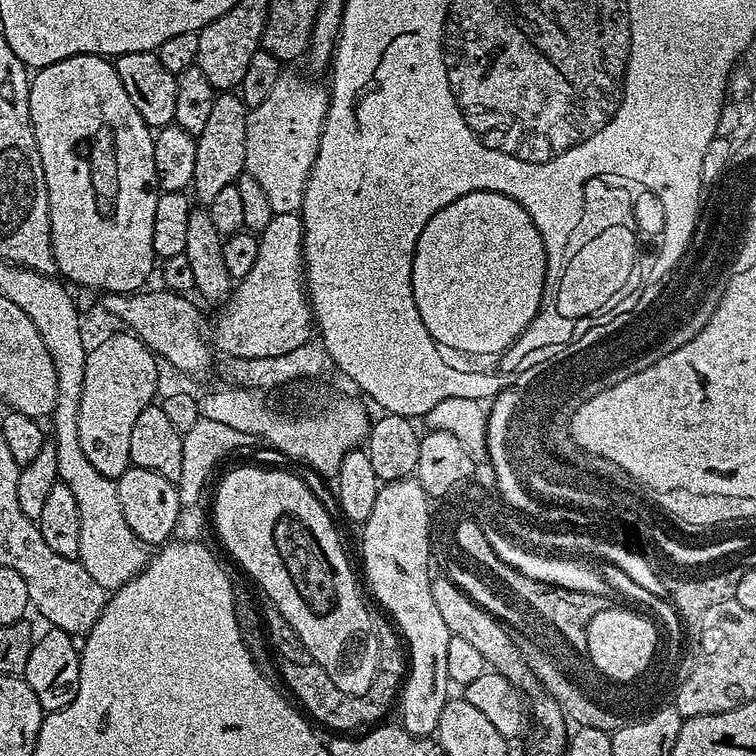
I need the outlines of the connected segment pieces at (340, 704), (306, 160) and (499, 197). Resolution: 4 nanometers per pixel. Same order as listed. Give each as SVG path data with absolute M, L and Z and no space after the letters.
M404 648L399 650L399 652L388 652L388 656L378 660L376 673L379 674L380 680L374 678L370 690L361 696L351 696L342 690L338 690L338 686L334 686L330 674L326 674L326 670L322 670L316 664L295 664L285 660L279 666L281 667L280 676L284 679L285 684L283 684L283 687L285 689L288 687L296 695L297 701L295 700L295 703L317 725L325 724L326 727L333 728L331 731L336 734L348 734L353 730L360 730L365 726L375 725L387 717L384 715L387 714L388 707L391 704L393 707L394 701L402 688L402 684L396 680L396 676L403 680L406 676L406 652Z
M316 82L312 92L271 92L272 100L251 109L246 122L244 170L262 186L273 214L299 212L306 182L318 154L322 126L328 113L329 89Z
M476 191L456 199L450 206L434 214L434 217L423 227L422 234L416 243L414 262L412 263L411 286L414 294L416 314L422 318L423 325L433 341L447 351L454 350L461 355L474 355L490 358L501 355L524 332L533 320L541 304L545 284L545 244L541 232L534 226L533 219L520 203L514 202L508 195L490 191Z

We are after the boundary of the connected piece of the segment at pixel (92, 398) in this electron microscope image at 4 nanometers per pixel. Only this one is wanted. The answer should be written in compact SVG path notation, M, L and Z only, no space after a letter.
M120 330L89 349L85 385L78 414L82 452L100 474L116 479L131 467L130 437L134 421L148 407L158 388L159 359L138 337Z

